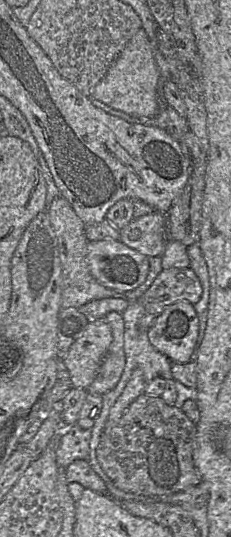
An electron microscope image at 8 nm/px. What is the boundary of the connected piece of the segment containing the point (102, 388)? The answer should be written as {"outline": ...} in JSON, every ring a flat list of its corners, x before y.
{"outline":[[110,312,105,318,112,331,112,342,105,354,94,381,86,389,88,393,103,396,119,382,124,371,124,320,120,313]]}

